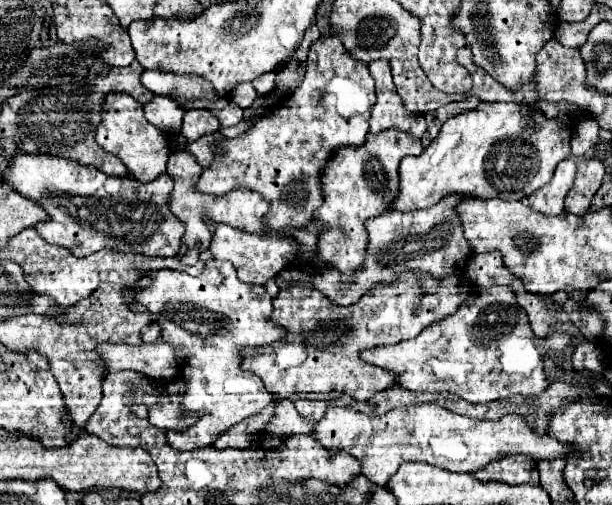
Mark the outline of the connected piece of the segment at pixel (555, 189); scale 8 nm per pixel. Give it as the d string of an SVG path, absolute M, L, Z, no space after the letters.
M564 159L558 163L552 179L540 187L540 191L534 191L526 203L544 215L560 215L564 213L564 197L570 191L576 177L576 163L572 159Z

